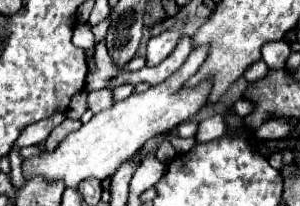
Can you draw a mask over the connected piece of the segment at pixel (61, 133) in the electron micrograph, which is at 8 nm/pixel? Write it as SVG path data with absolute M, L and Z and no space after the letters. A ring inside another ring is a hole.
M64 119L50 135L48 135L48 139L46 139L46 149L54 149L68 133L72 133L72 131L76 131L76 129L80 129L80 121L74 121L74 119Z

